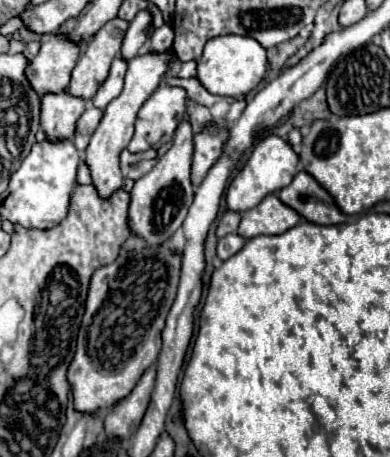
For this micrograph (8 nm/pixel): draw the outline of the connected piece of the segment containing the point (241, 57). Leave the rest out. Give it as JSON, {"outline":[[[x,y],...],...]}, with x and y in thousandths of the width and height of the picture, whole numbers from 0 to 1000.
{"outline":[[[562,79],[531,92],[521,123],[505,131],[505,171],[515,184],[541,201],[562,210],[628,210],[638,197],[649,197],[685,162],[685,114],[679,105],[628,79]]]}

